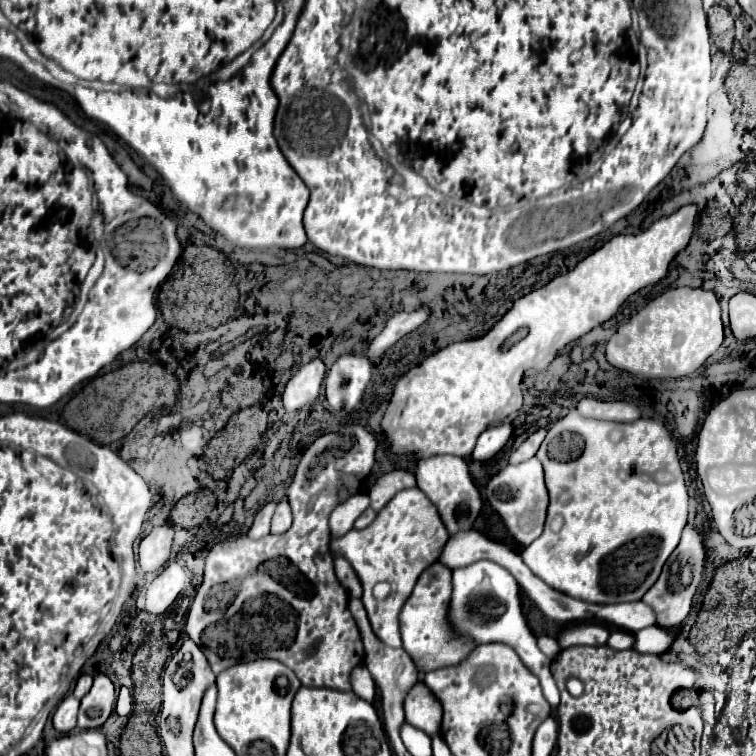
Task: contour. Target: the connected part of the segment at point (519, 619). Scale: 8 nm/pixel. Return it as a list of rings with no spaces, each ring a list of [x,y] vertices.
[[[479,560],[469,566],[453,570],[453,598],[451,598],[451,620],[461,634],[469,634],[477,644],[503,642],[515,648],[523,664],[541,680],[541,688],[551,706],[559,704],[559,690],[551,676],[551,660],[539,650],[537,636],[531,632],[525,614],[521,610],[519,586],[515,578],[495,562]]]

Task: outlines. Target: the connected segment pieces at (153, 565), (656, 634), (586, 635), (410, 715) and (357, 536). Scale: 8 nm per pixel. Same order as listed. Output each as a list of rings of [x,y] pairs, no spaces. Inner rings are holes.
[[[159,526],[153,528],[139,544],[139,566],[143,572],[153,574],[159,572],[167,560],[171,558],[171,540],[173,540],[173,526]]]
[[[649,626],[635,634],[633,650],[643,652],[643,654],[663,654],[671,646],[673,640],[675,640],[675,634],[659,628],[659,626]]]
[[[569,626],[565,630],[561,630],[559,636],[559,644],[561,648],[569,648],[569,646],[577,646],[577,644],[585,644],[585,646],[601,646],[607,644],[609,638],[609,630],[603,626]]]
[[[421,680],[415,682],[415,686],[411,686],[405,694],[403,710],[405,722],[409,722],[413,728],[423,730],[429,736],[437,736],[441,732],[441,704],[431,694],[431,690],[427,690],[427,686],[421,684]]]
[[[417,486],[401,490],[367,528],[363,530],[353,528],[347,534],[331,540],[329,544],[331,552],[343,556],[355,570],[363,586],[361,600],[369,614],[369,622],[373,626],[373,632],[381,642],[385,642],[385,646],[401,648],[399,634],[401,606],[405,606],[409,594],[413,592],[419,574],[439,560],[447,540],[449,534],[437,514],[437,508],[433,506],[433,502],[429,502],[429,498],[425,498],[425,494],[421,494],[421,490],[417,490]],[[377,582],[391,584],[391,594],[385,600],[373,598],[373,586]]]

